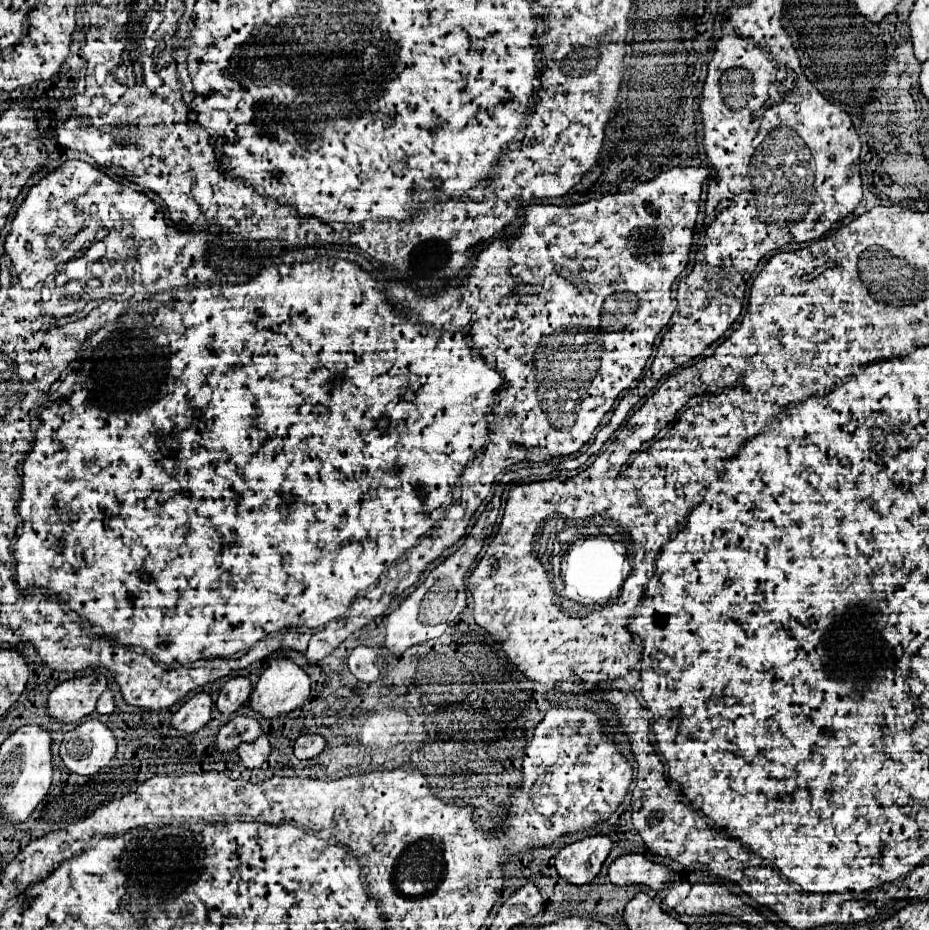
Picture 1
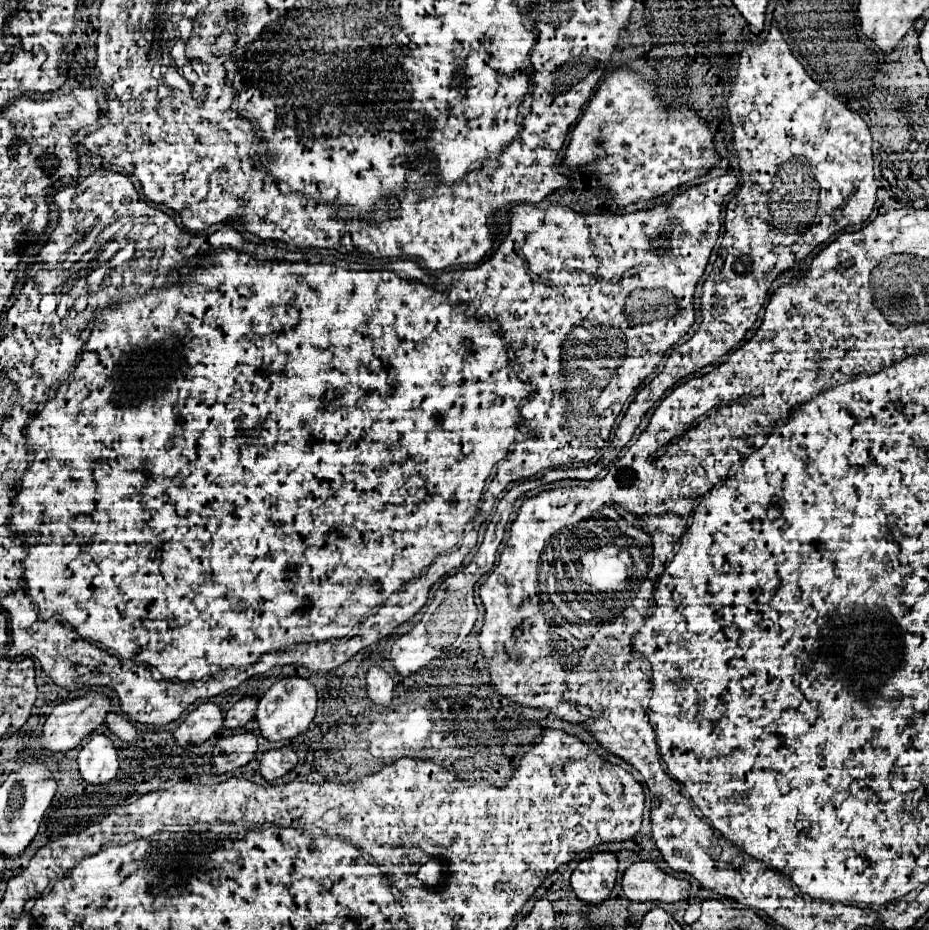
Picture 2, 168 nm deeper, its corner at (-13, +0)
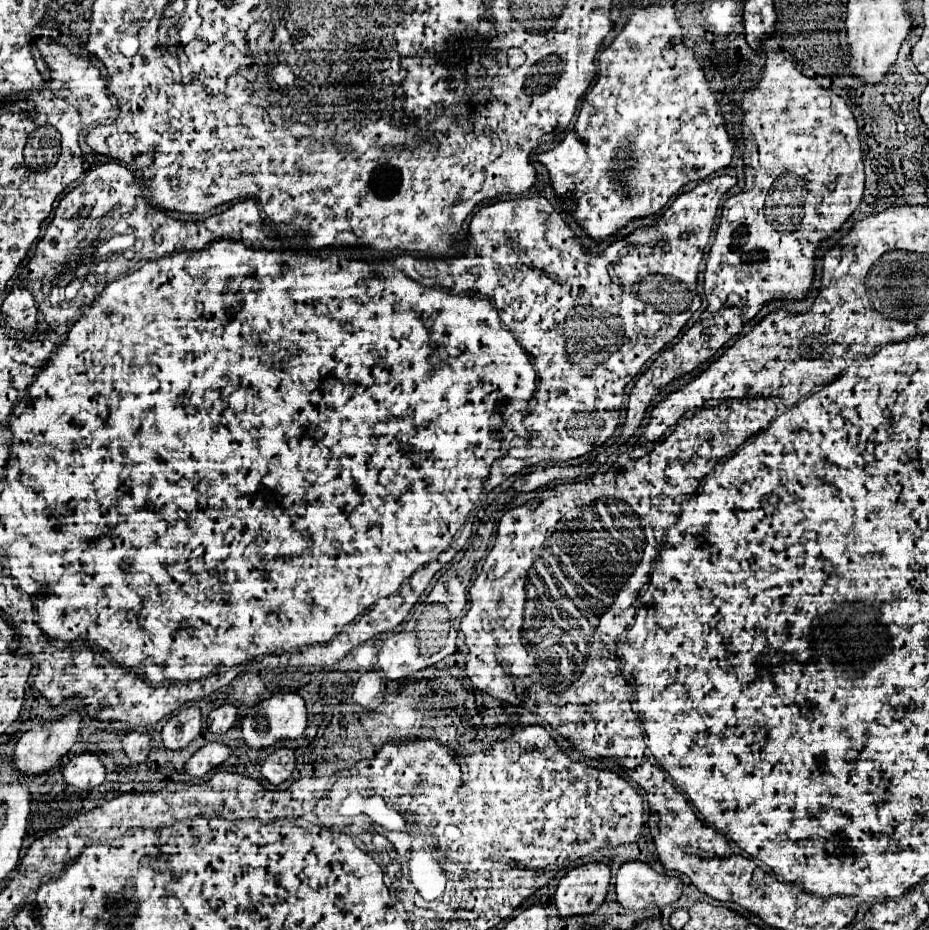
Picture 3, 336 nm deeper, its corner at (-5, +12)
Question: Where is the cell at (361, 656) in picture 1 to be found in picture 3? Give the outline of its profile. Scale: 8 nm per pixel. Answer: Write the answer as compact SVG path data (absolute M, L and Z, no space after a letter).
M368 671L360 677L360 681L356 683L354 695L352 695L354 703L362 705L368 711L376 711L376 707L384 701L384 693L382 693L382 679L376 671Z

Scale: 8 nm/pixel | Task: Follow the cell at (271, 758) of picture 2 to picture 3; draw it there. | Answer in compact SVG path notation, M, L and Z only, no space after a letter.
M284 747L284 749L278 749L274 755L270 755L270 757L262 763L260 771L262 771L262 775L264 775L272 785L280 785L280 783L284 783L284 781L292 775L294 763L296 763L294 751Z

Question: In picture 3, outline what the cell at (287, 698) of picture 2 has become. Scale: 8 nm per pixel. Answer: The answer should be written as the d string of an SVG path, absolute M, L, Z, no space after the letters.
M278 693L272 699L256 703L248 715L242 719L242 733L244 741L250 749L268 749L284 739L298 739L302 737L304 729L308 727L308 715L304 707L304 699L298 693Z

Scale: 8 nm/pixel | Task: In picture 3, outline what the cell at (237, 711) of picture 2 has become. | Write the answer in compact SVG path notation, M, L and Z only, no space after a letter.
M222 705L208 715L208 731L214 735L222 735L234 725L234 719L236 719L236 707Z

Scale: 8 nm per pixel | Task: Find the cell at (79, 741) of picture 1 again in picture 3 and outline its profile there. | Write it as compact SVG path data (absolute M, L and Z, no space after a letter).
M94 753L76 755L62 769L64 781L70 787L74 787L78 793L92 791L94 787L102 785L104 775L106 775L106 769L104 769L104 765L100 763L100 759Z

